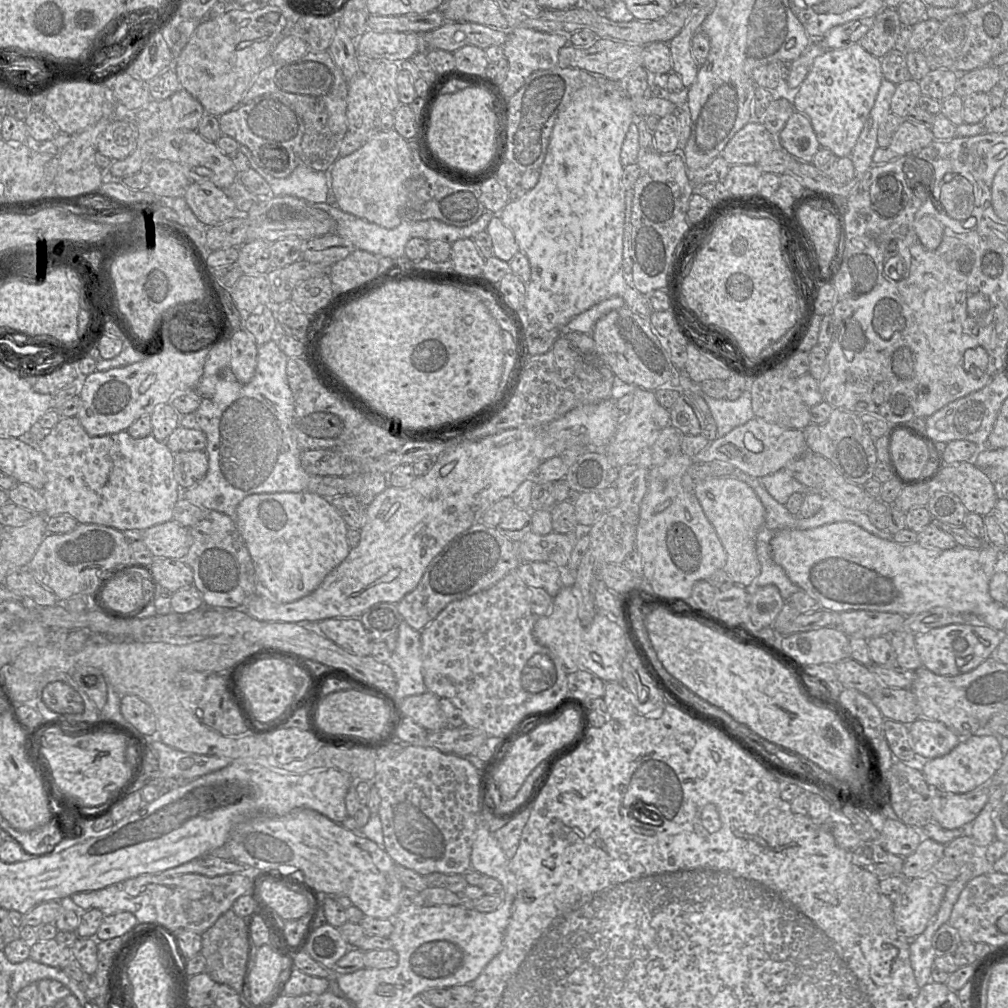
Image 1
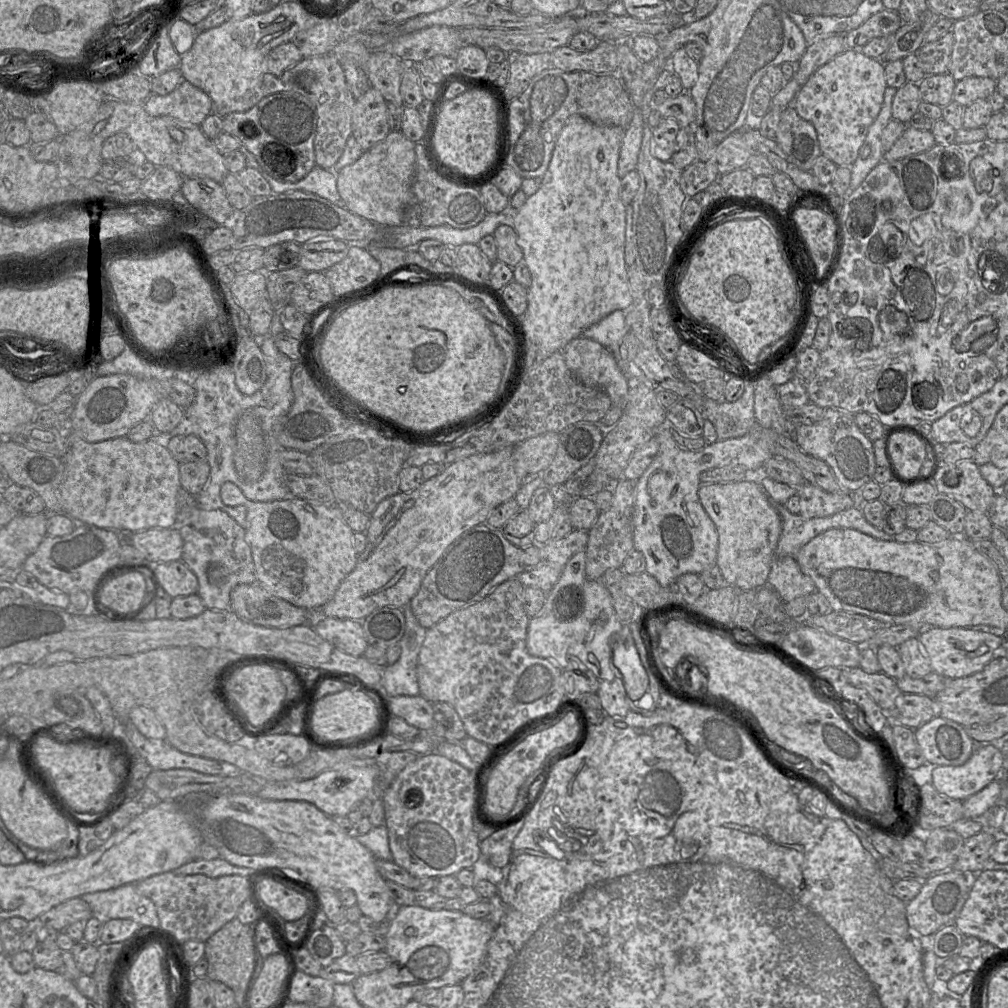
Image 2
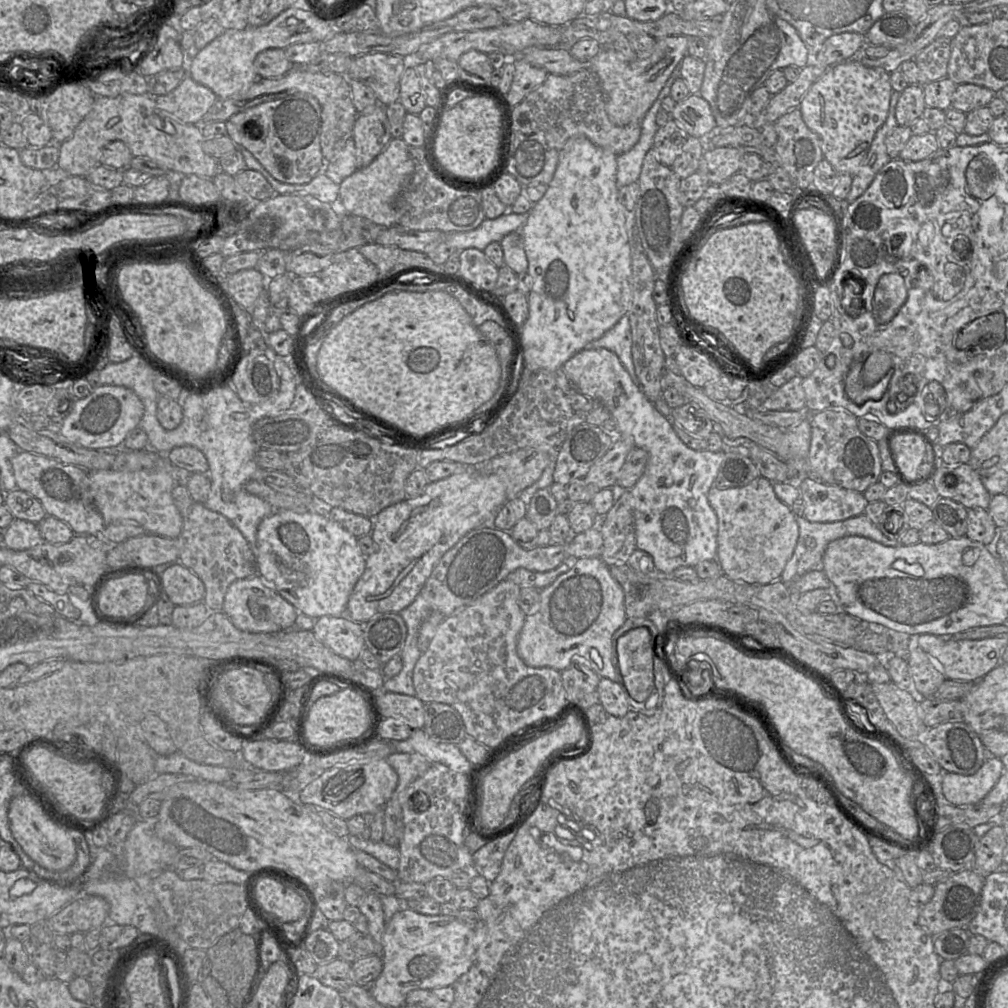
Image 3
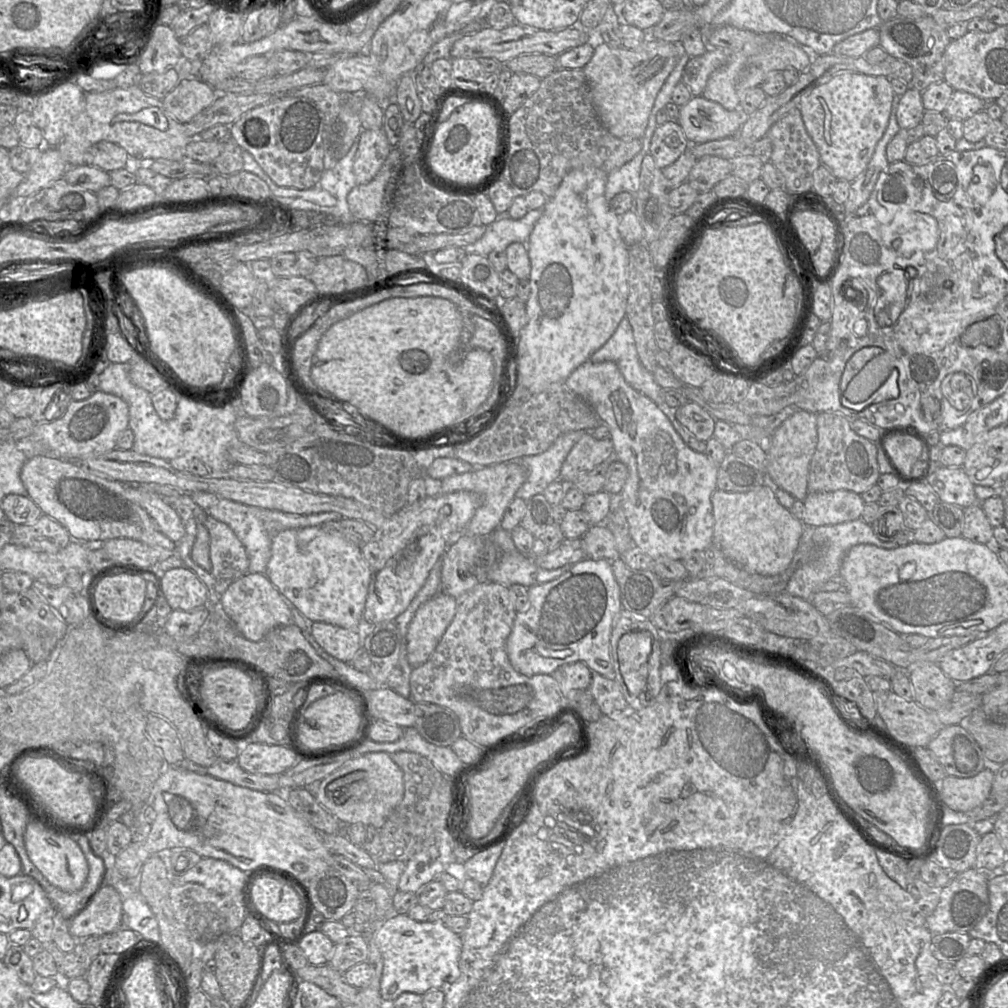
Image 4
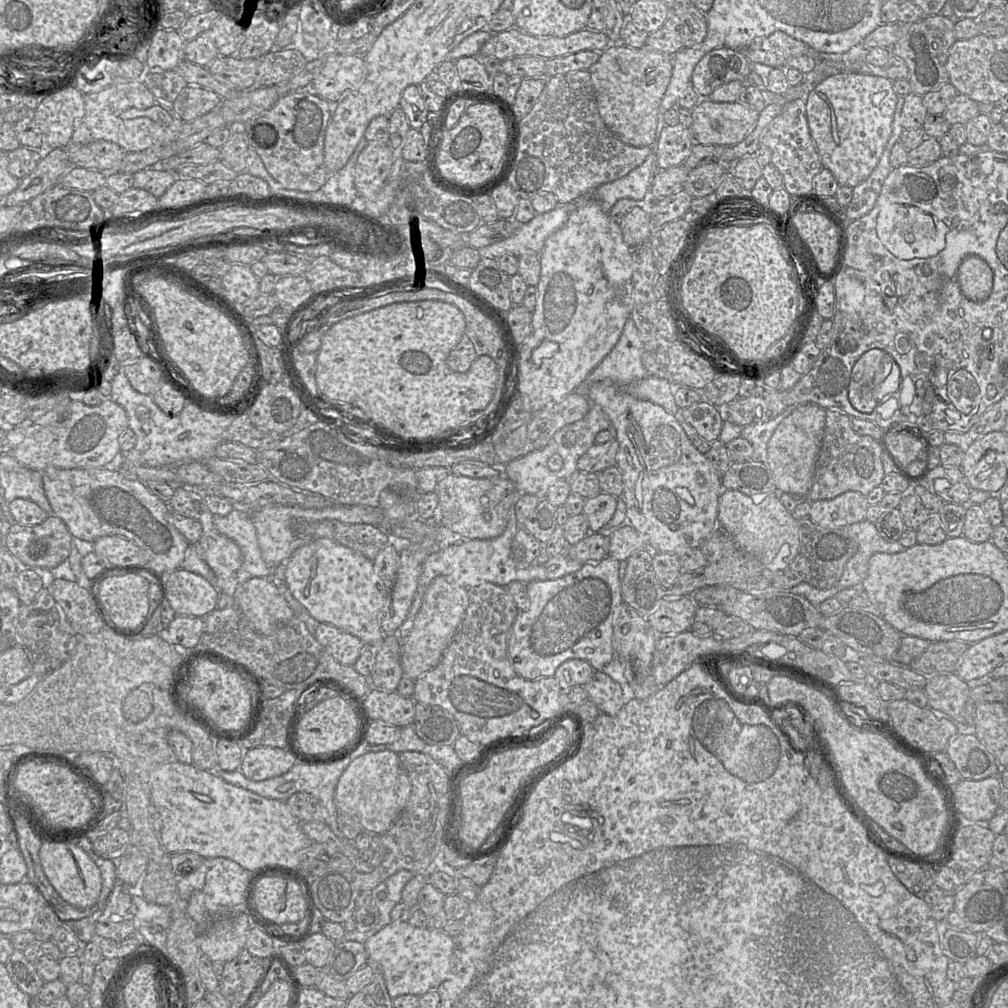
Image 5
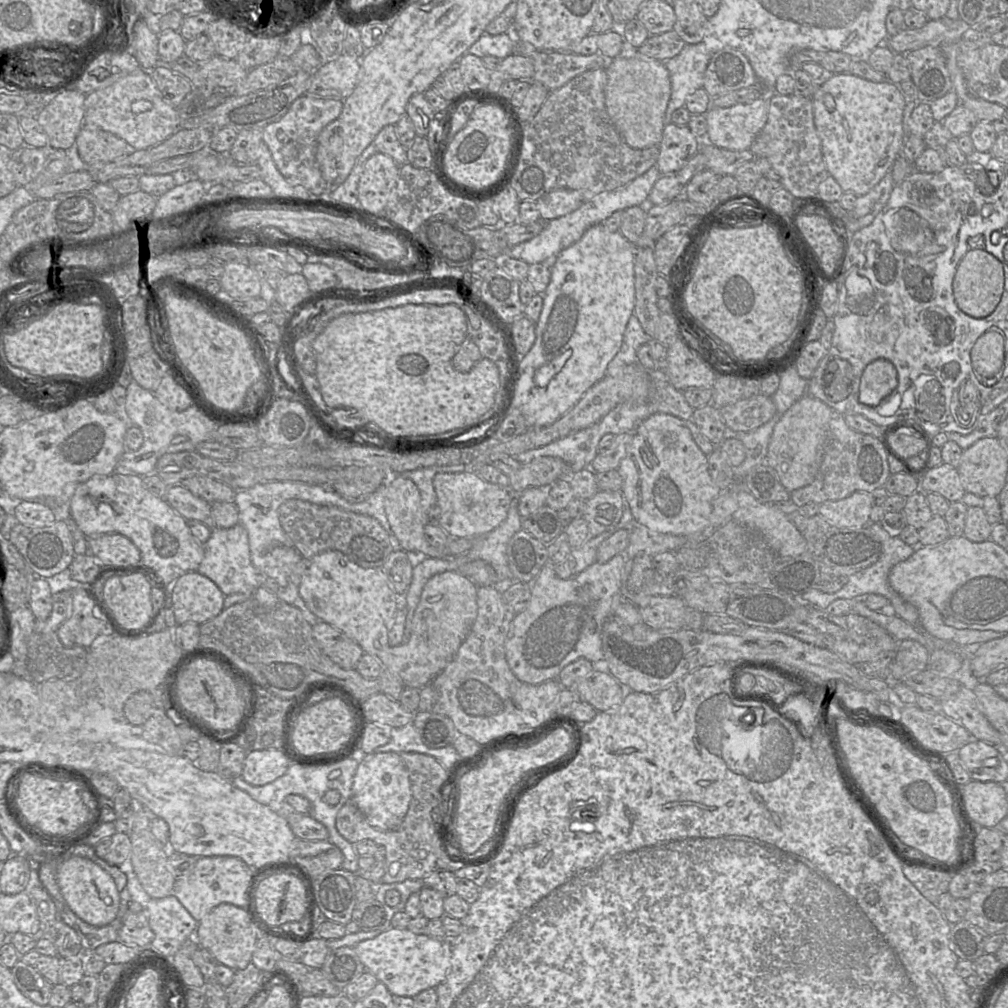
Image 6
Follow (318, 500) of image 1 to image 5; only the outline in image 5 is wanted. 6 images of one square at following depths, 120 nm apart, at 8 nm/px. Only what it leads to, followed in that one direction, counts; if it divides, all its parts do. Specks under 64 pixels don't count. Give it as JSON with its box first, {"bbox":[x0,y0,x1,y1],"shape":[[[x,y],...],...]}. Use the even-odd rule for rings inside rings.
{"bbox":[285,539,392,649],"shape":[[[314,539],[299,547],[287,560],[285,582],[292,595],[319,623],[330,624],[355,635],[374,649],[382,643],[385,633],[380,626],[381,611],[390,595],[392,581],[384,581],[372,560],[330,539]]]}

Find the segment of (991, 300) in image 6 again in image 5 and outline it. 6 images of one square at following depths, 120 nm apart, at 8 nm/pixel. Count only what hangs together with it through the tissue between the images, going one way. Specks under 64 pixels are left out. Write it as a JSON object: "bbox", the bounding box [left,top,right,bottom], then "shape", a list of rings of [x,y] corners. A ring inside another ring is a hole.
{"bbox":[957,255,993,302],"shape":[[[968,255],[958,266],[957,282],[967,299],[983,302],[992,291],[993,272],[981,257]]]}

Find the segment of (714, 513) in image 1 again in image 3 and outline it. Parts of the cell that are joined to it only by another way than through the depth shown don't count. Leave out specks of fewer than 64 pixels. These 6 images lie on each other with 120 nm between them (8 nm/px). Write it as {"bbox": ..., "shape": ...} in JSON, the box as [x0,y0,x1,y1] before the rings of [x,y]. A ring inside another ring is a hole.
{"bbox":[708,476,799,584],"shape":[[[760,476],[743,487],[719,489],[713,486],[708,492],[708,502],[718,520],[716,561],[722,573],[748,584],[780,580],[795,550],[799,526],[791,507],[777,498],[773,482]]]}

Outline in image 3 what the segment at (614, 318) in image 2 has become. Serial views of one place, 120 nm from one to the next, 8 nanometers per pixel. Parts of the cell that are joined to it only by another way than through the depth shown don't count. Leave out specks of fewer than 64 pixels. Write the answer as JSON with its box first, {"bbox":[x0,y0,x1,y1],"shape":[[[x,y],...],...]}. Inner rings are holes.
{"bbox":[585,315,638,382],"shape":[[[624,315],[619,322],[601,338],[587,344],[585,349],[605,348],[614,352],[634,380],[638,382],[632,358],[632,334],[629,317]]]}

